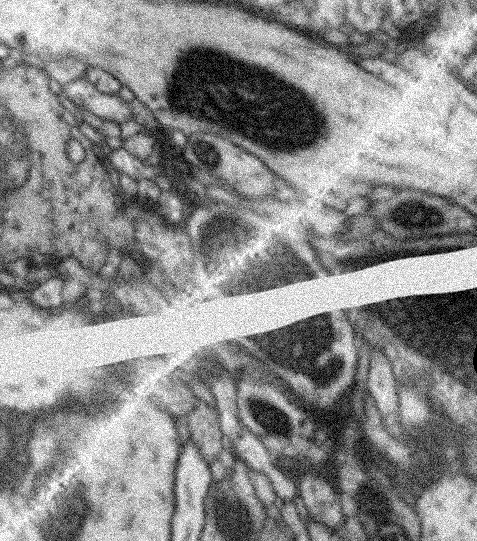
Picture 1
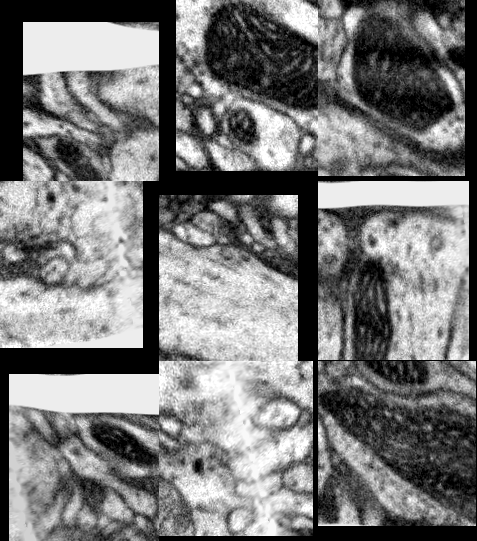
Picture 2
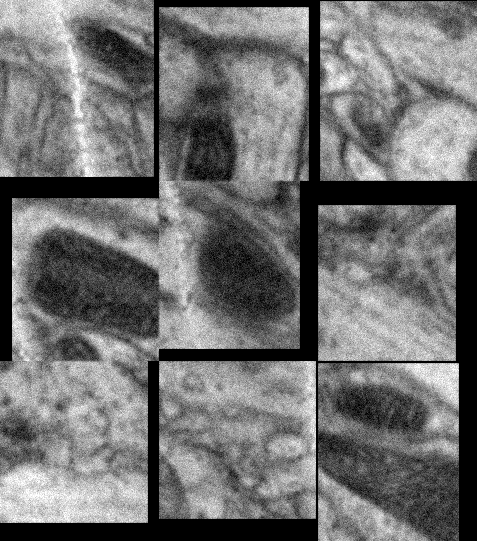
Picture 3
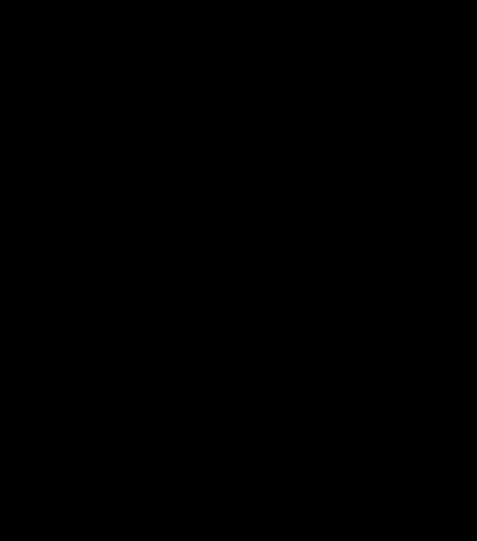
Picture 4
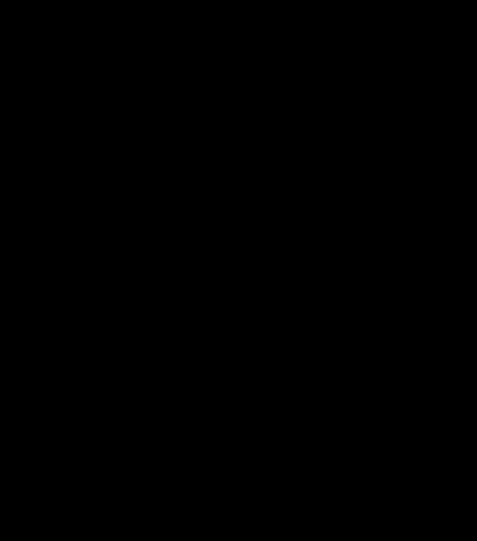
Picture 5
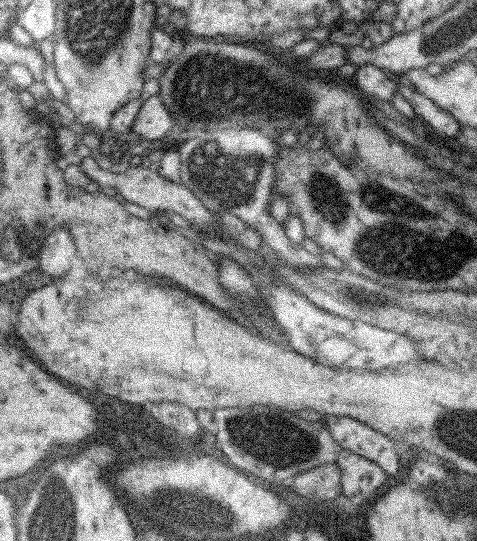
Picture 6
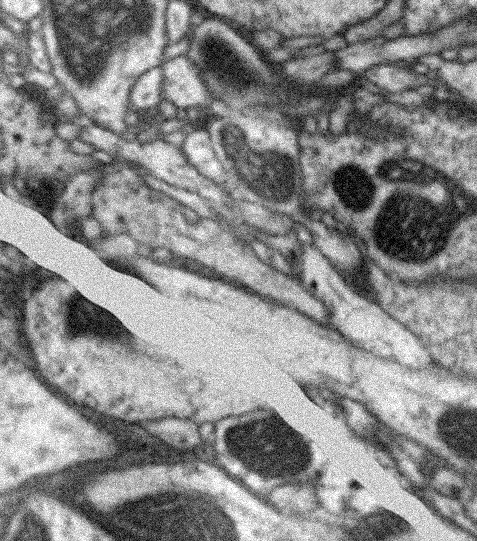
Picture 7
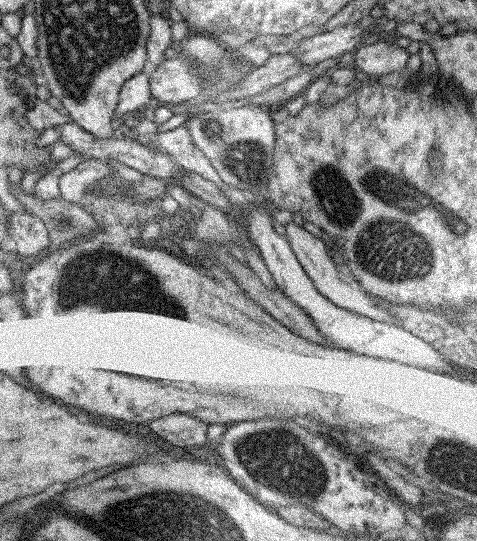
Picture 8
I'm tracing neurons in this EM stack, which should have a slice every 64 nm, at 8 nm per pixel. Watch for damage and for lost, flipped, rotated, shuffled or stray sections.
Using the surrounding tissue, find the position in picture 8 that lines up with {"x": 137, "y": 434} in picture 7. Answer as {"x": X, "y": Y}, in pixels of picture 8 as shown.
{"x": 141, "y": 436}

